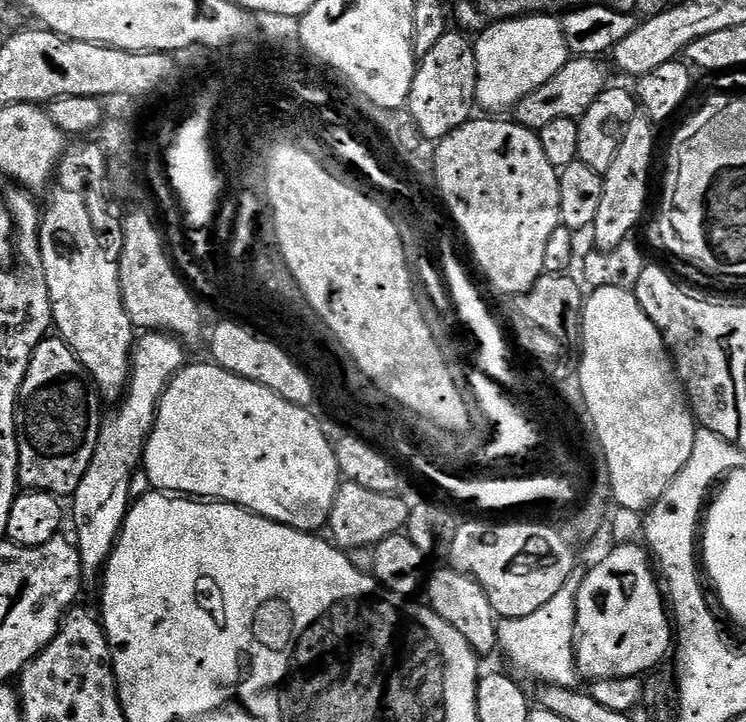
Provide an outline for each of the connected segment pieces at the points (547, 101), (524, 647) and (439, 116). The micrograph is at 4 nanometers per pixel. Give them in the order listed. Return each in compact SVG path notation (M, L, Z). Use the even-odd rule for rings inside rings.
M591 56L569 58L562 66L562 70L558 70L558 74L554 74L554 78L546 82L546 86L538 86L534 94L526 94L526 98L517 102L514 109L515 123L538 134L542 126L556 121L557 118L576 120L584 116L586 110L594 106L594 98L598 98L598 94L602 94L605 88L609 87L610 80L607 70L604 69L604 62L603 59Z
M578 562L570 572L566 585L539 610L526 618L497 621L499 649L522 671L540 679L541 683L560 685L563 688L577 688L581 676L576 664L576 608L577 594L582 582L588 577L589 565ZM556 632L568 632L568 636L556 636Z
M449 30L442 34L438 42L426 58L418 61L414 82L410 86L410 94L406 110L412 116L412 124L426 138L434 142L444 140L454 130L473 119L472 108L476 103L476 49L471 39L463 36L463 31Z

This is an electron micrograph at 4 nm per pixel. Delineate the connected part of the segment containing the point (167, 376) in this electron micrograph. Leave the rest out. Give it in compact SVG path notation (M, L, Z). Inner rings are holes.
M150 331L141 336L144 337L141 340L139 337L132 346L132 367L123 397L113 407L117 408L101 419L94 458L90 458L90 466L86 466L82 482L78 482L78 490L70 498L70 524L72 520L72 528L76 531L74 543L82 562L84 582L88 586L97 583L124 528L124 519L133 499L132 475L141 467L160 397L168 381L186 364L185 345L176 337Z

